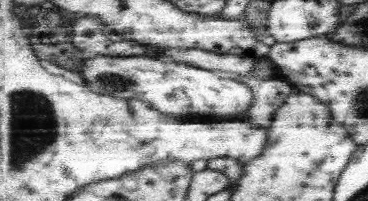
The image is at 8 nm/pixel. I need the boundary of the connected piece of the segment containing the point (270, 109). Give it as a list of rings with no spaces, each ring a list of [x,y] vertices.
[[[273,78],[261,83],[252,83],[251,87],[254,88],[254,108],[249,113],[249,124],[270,130],[276,113],[292,96],[294,86]]]

